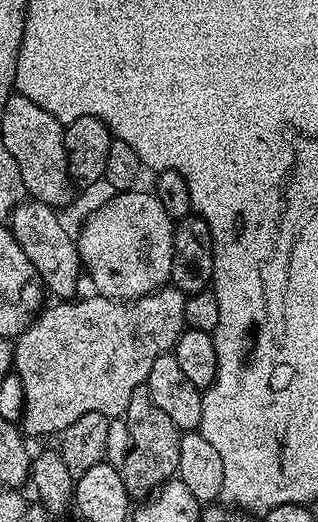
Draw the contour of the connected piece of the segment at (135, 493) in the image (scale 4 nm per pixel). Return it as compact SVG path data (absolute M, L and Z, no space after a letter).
M144 385L133 389L133 397L129 397L127 414L131 448L121 468L125 489L132 500L143 501L159 490L164 483L176 478L179 469L179 437L180 429L169 421L167 414L157 405L153 405L153 397Z

